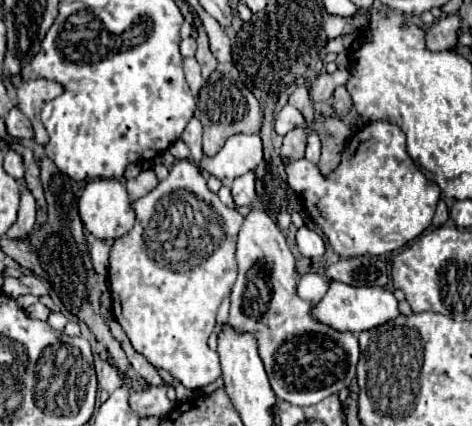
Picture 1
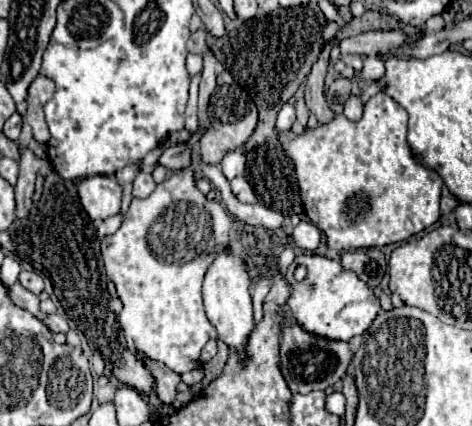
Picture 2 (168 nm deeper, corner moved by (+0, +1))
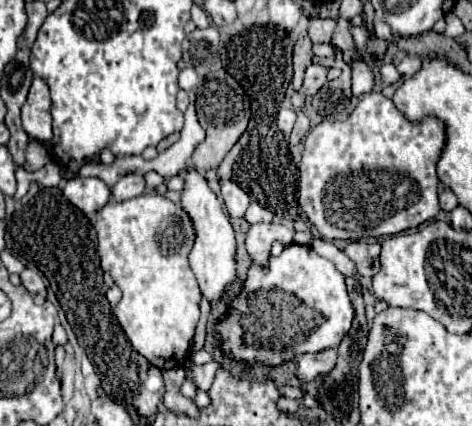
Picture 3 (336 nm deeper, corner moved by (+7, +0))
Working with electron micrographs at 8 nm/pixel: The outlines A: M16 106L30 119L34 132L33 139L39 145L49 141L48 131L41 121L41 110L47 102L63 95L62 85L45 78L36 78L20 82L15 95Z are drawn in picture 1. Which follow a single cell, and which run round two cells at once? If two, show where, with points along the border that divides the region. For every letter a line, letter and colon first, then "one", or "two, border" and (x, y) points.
A: one

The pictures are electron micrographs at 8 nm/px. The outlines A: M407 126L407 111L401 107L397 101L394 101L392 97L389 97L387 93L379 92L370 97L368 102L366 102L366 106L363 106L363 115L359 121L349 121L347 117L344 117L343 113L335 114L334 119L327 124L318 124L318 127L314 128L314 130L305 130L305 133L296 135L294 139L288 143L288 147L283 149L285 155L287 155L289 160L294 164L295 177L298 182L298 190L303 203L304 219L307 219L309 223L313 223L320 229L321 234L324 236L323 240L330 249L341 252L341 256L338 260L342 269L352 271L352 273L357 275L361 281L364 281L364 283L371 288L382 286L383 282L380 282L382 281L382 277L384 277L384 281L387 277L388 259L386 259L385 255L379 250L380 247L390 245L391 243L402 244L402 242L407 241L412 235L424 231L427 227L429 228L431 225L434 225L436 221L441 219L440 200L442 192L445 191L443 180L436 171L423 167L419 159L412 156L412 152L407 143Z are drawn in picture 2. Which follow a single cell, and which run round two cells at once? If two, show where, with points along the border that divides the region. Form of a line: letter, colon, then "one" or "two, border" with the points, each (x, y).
A: two, border (378, 248), (369, 247), (367, 249), (361, 248), (341, 252)

